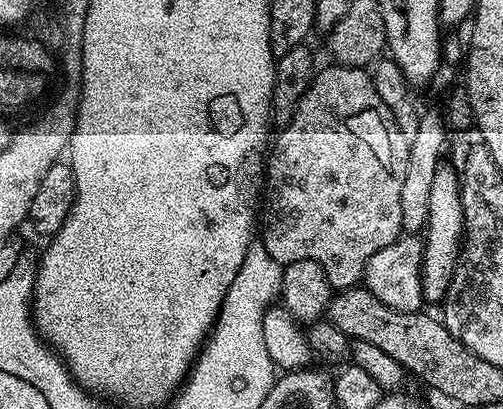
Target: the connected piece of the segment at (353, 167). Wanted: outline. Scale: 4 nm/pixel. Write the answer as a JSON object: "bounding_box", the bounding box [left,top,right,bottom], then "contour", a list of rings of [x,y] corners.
{"bounding_box":[258,65,409,292],"contour":[[[331,65],[325,70],[323,67],[313,77],[310,88],[306,88],[306,92],[298,100],[288,122],[279,131],[280,135],[277,138],[275,135],[274,145],[266,158],[266,173],[262,187],[262,213],[258,218],[258,234],[266,252],[270,252],[270,256],[274,256],[274,260],[278,260],[283,267],[298,260],[314,260],[314,264],[322,264],[333,291],[339,292],[359,287],[368,261],[374,256],[374,252],[394,244],[397,238],[401,237],[404,230],[402,224],[402,184],[406,180],[409,139],[404,138],[398,124],[394,124],[394,116],[390,112],[390,108],[386,108],[386,104],[382,104],[382,96],[378,96],[372,83],[372,75],[367,69],[358,66]]]}

